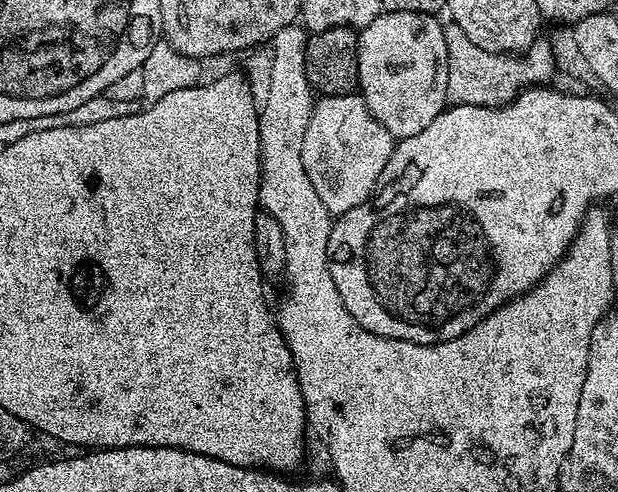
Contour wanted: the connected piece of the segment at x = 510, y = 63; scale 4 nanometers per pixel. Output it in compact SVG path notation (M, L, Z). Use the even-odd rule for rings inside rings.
M445 26L447 40L447 96L455 106L503 106L513 101L522 90L532 87L533 66L516 54L496 54L479 48L463 28Z

